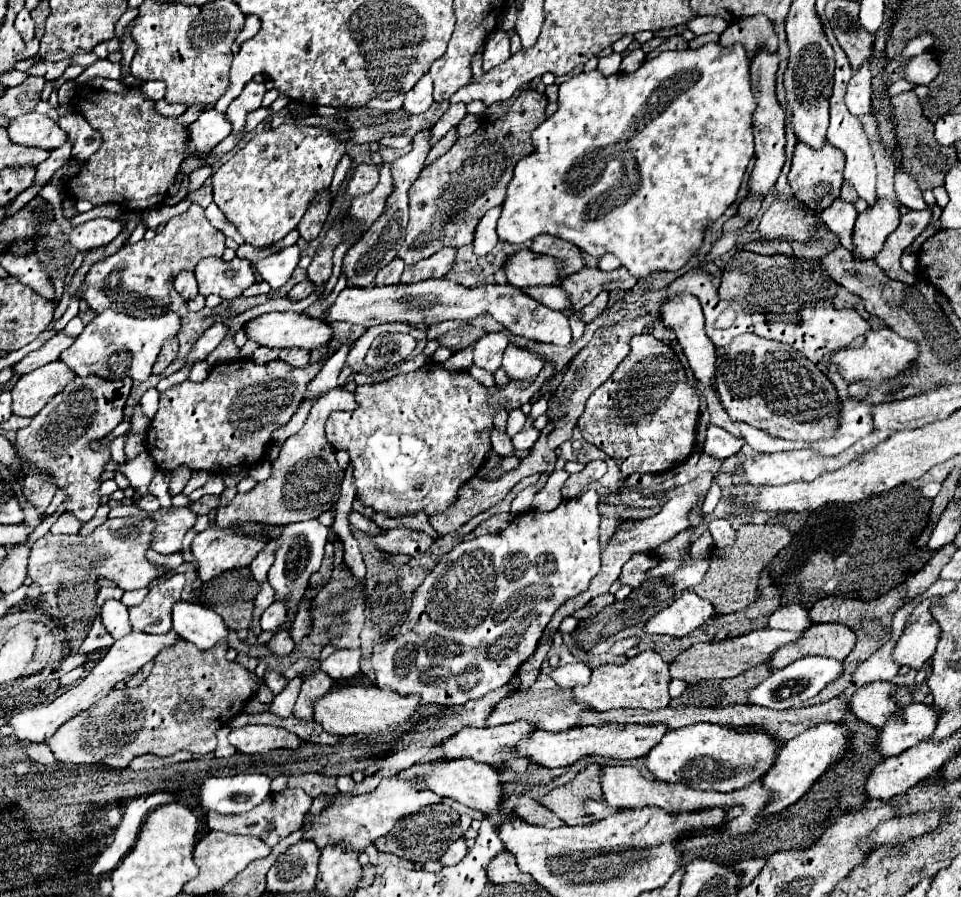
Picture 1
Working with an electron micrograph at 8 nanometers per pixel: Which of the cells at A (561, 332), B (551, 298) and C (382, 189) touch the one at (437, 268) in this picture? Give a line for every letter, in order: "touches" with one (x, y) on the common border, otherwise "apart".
A: touches (422, 280)
B: apart
C: apart

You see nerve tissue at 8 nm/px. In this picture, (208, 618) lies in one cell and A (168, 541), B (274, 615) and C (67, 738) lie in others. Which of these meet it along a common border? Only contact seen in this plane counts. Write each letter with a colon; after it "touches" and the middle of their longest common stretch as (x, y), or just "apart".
A: apart
B: apart
C: touches (201, 648)

